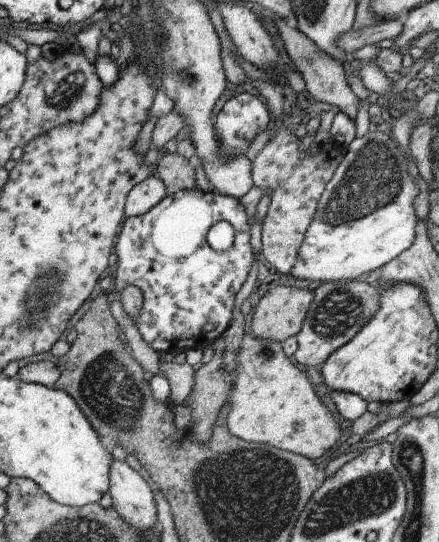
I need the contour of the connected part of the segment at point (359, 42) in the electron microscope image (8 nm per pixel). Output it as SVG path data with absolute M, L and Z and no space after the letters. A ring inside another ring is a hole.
M391 20L381 24L373 24L358 28L355 22L352 28L340 35L336 45L343 50L343 53L352 56L357 50L369 44L375 44L383 39L393 39L400 34L403 20Z

